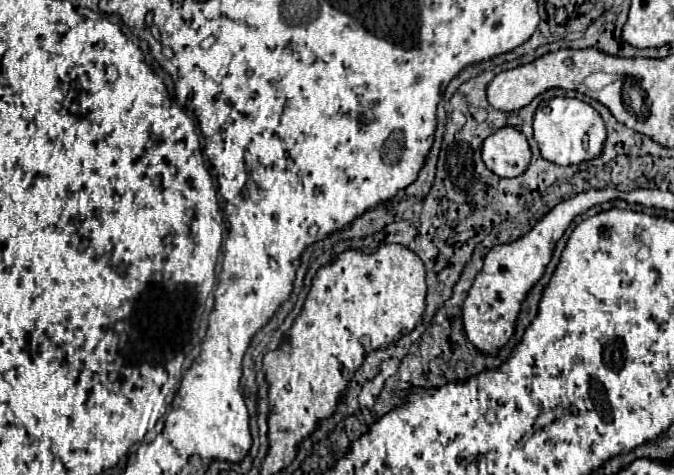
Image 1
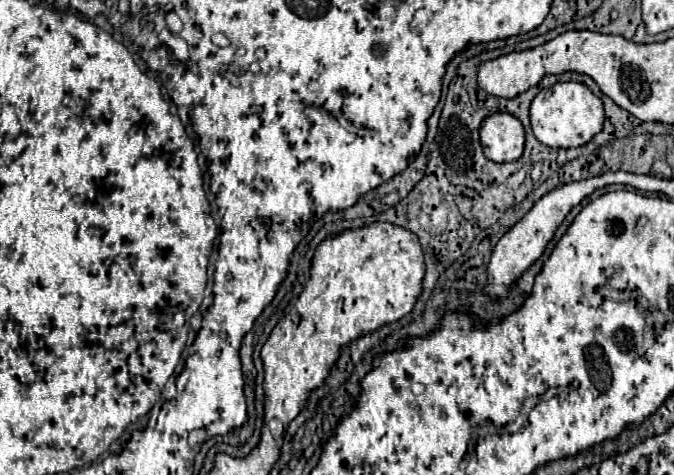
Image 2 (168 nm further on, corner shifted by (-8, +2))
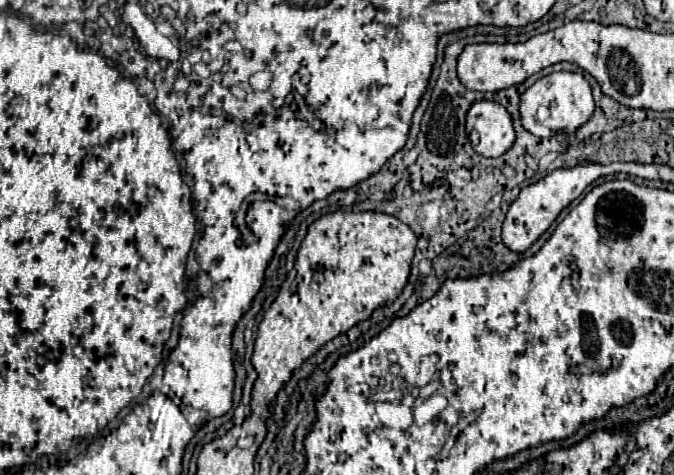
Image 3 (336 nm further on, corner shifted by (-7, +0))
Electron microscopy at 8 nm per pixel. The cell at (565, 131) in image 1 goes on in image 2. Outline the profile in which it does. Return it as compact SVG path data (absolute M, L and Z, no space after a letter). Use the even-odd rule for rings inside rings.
M557 82L549 88L541 88L529 108L531 130L539 142L549 148L577 148L589 142L603 128L603 102L579 82Z

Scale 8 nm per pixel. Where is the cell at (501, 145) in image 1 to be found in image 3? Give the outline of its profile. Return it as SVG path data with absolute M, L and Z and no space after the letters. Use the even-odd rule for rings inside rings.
M482 100L470 106L466 114L466 130L476 130L480 134L476 152L486 158L502 156L514 146L516 140L508 110L502 104L490 100Z

